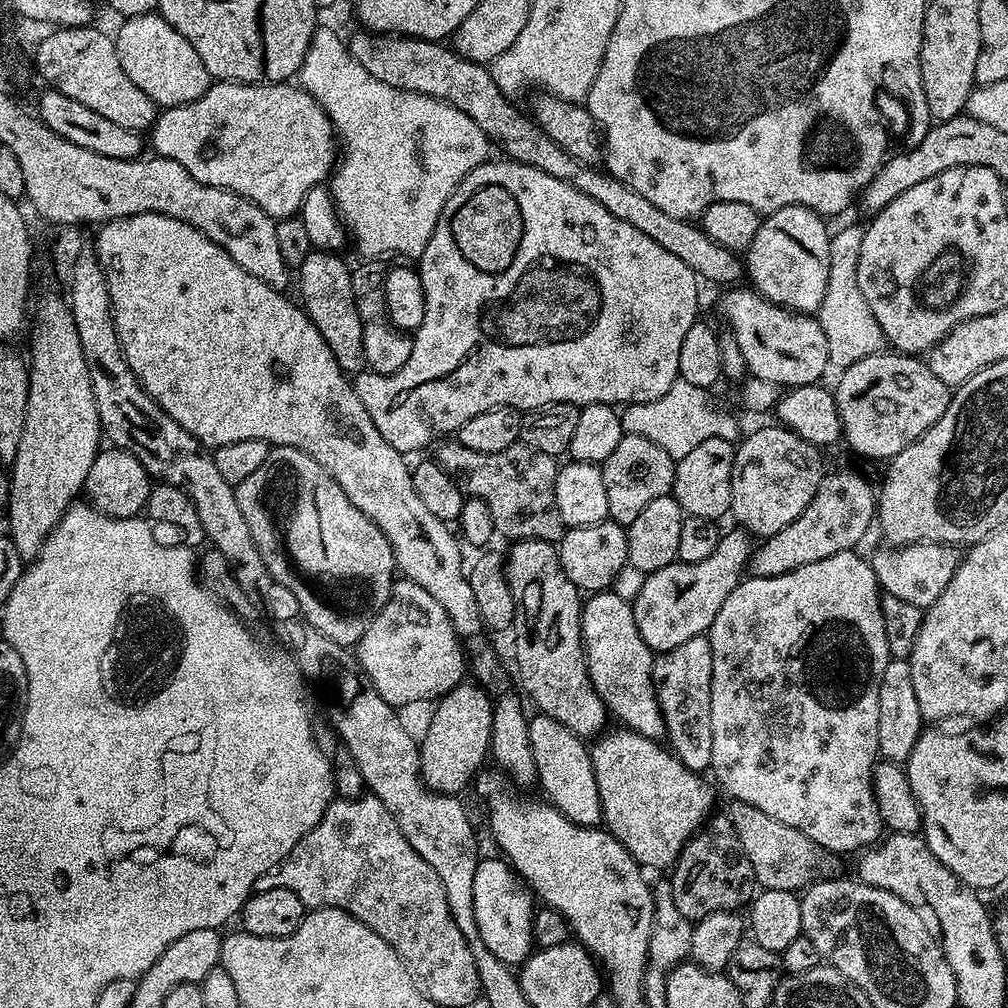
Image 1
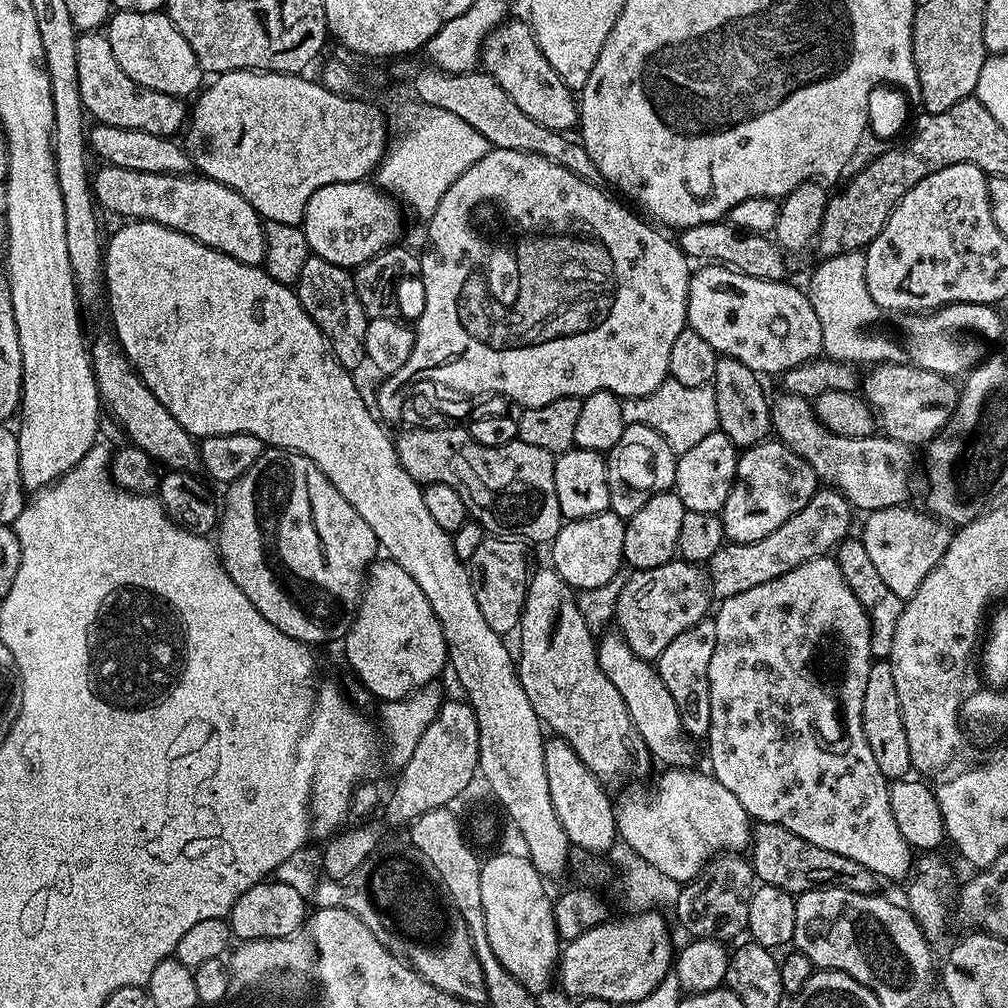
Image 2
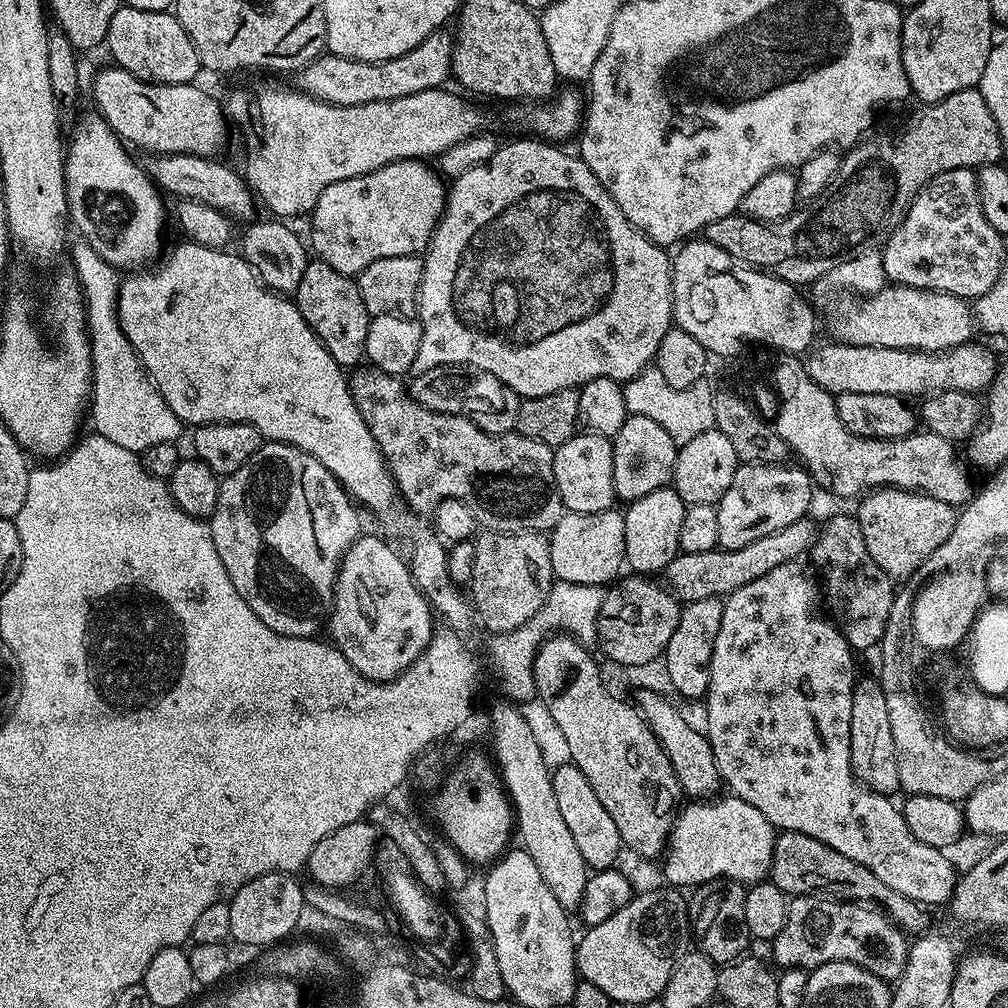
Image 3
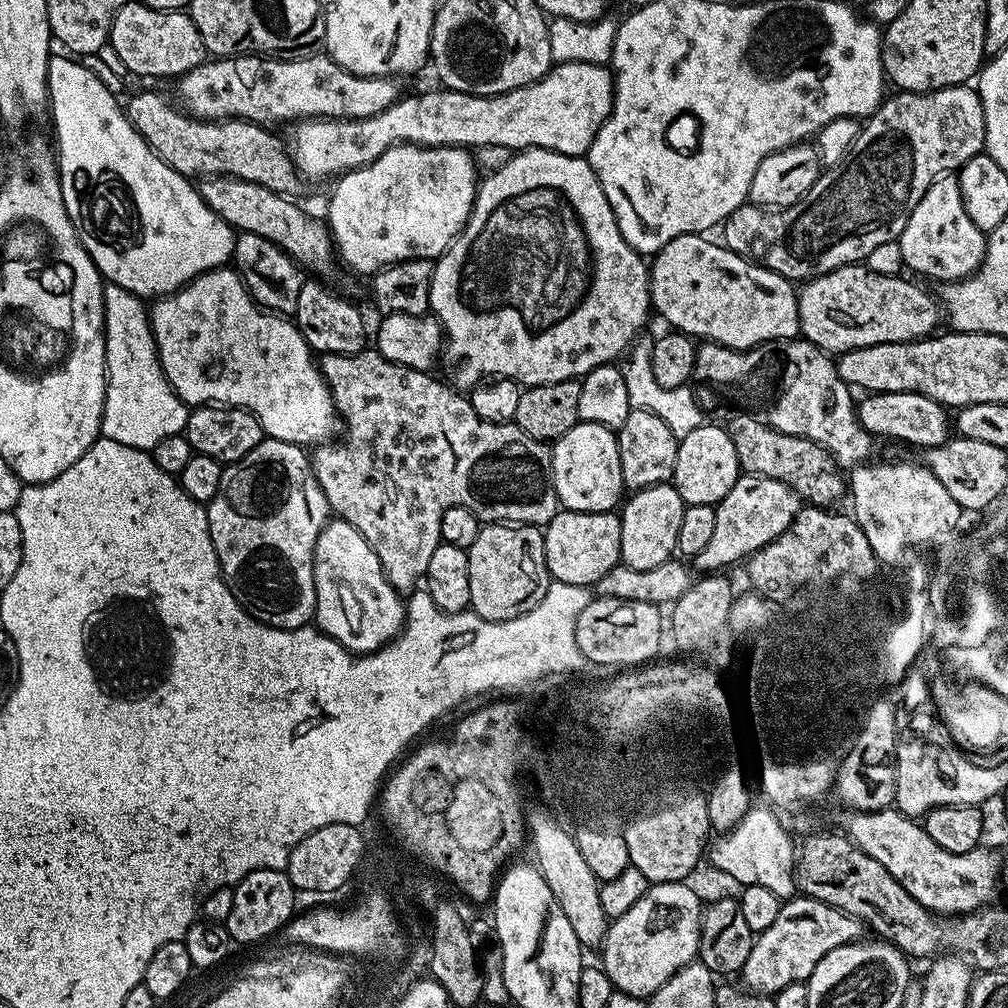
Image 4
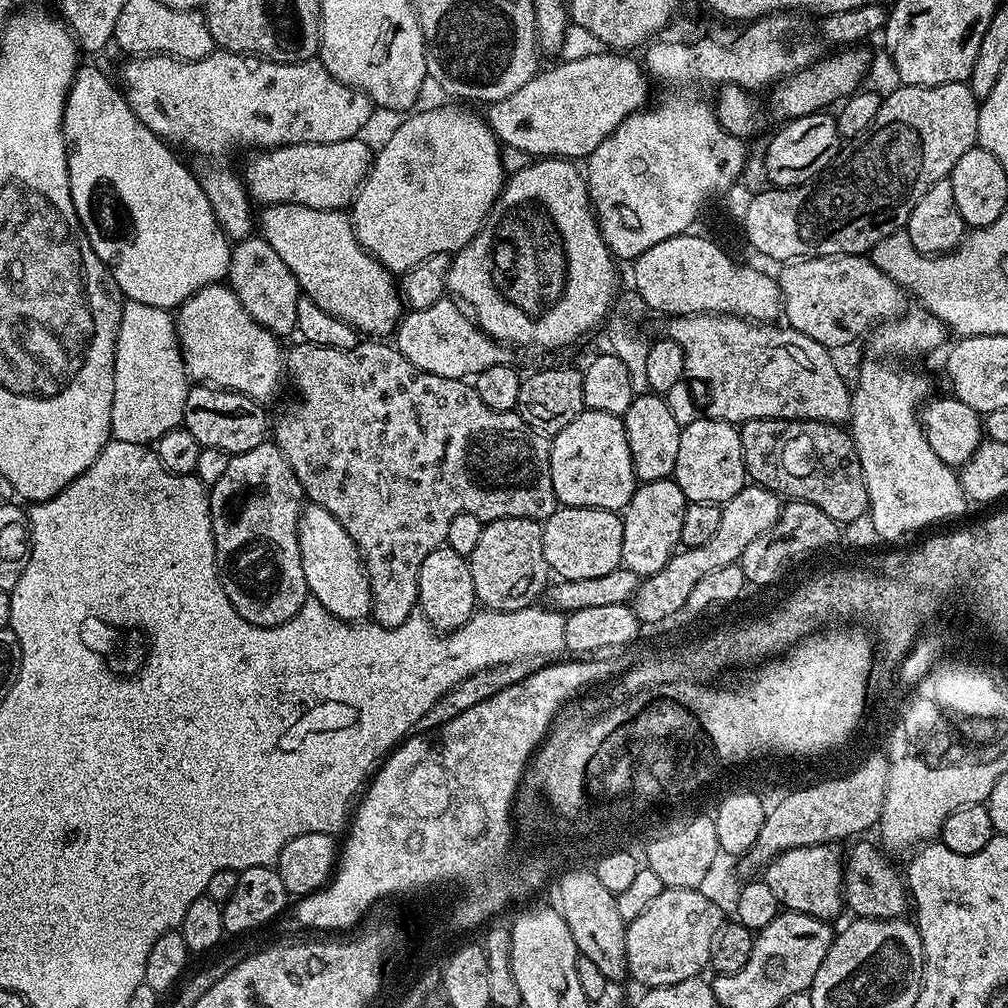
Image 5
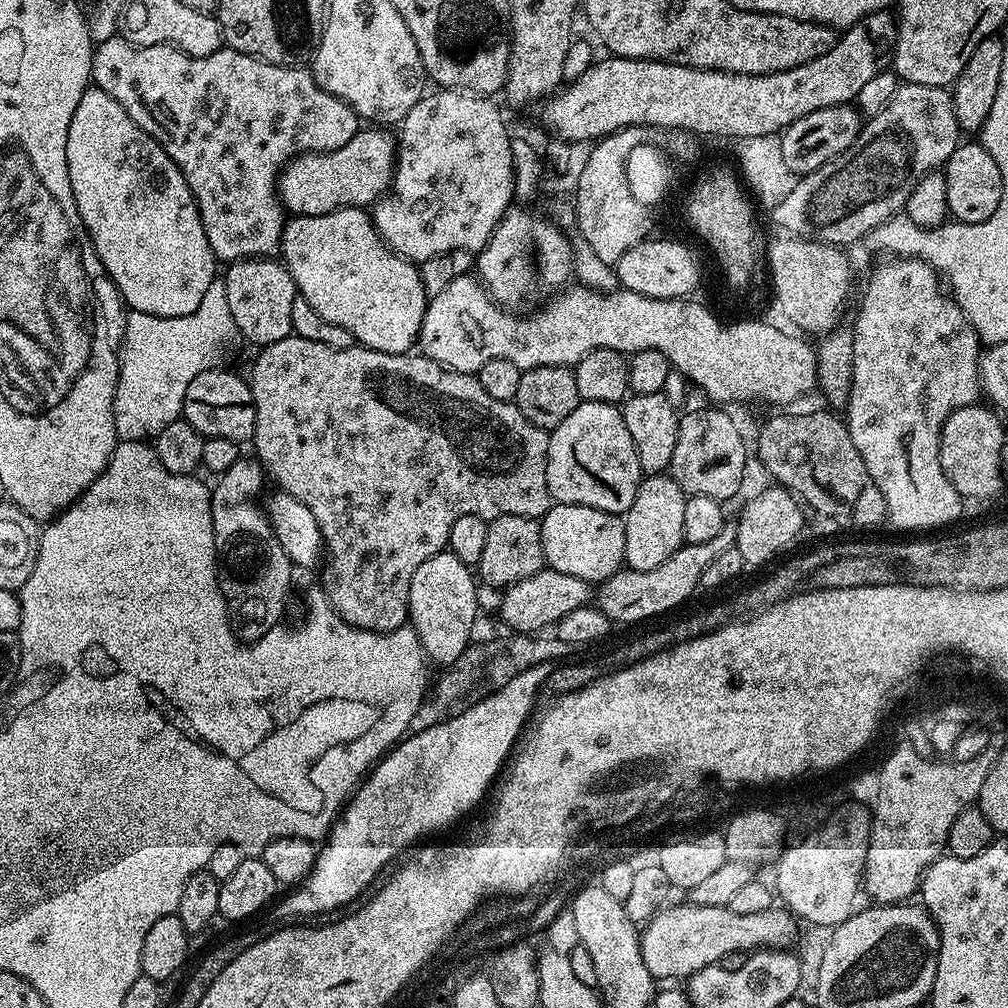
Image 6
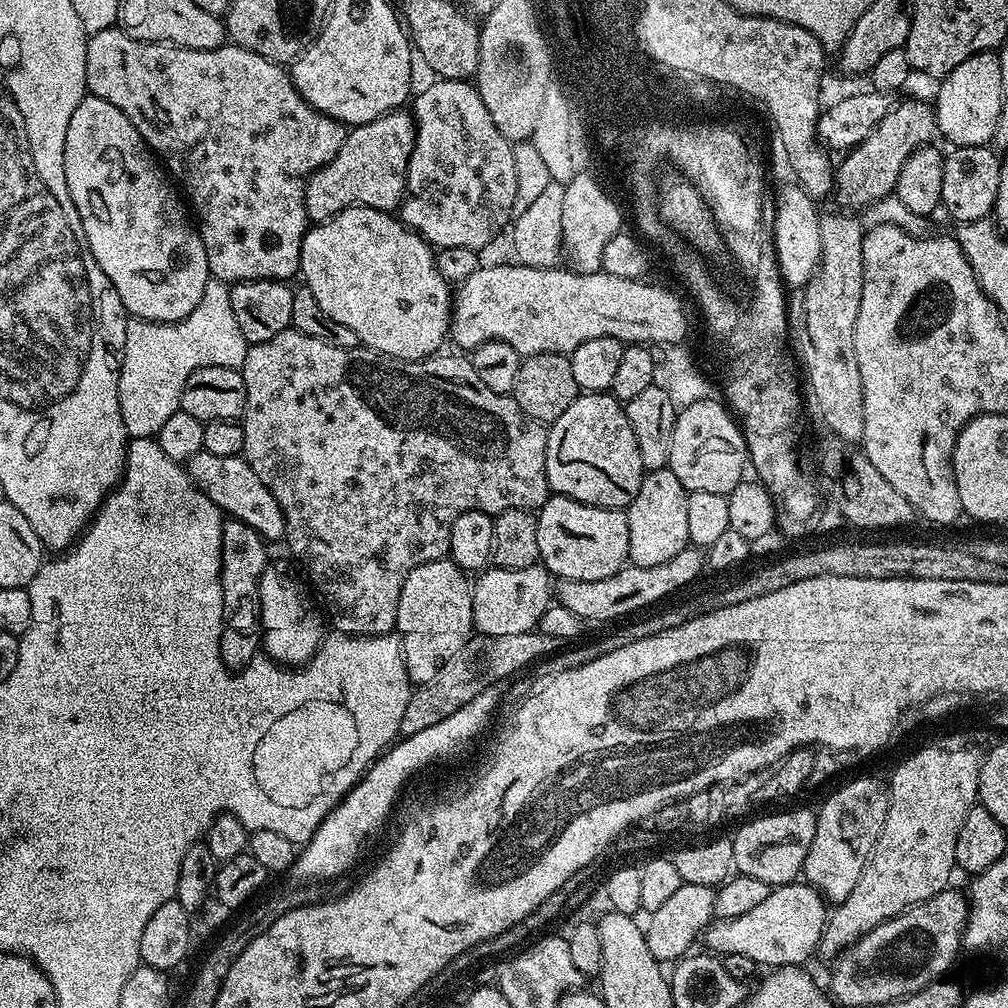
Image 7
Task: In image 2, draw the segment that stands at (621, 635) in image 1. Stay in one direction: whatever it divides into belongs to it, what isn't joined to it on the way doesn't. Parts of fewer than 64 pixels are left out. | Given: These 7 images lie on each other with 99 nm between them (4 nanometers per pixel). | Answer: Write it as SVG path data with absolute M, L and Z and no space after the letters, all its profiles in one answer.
M619 631L610 632L601 635L596 645L598 666L602 674L610 678L618 694L622 694L622 702L626 702L626 710L630 710L630 718L634 718L634 726L638 726L638 734L642 734L642 742L646 742L653 761L657 765L664 764L660 766L665 769L692 768L696 760L697 741L684 731L670 690L666 690L666 682L662 682L660 673L649 661L638 658L638 654L630 650Z

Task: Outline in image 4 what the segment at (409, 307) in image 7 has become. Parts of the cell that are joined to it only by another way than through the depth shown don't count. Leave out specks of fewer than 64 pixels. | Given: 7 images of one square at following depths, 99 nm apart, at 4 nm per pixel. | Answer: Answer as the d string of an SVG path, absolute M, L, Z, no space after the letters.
M214 176L205 179L199 185L200 197L228 225L240 232L262 234L270 242L274 242L287 256L291 256L301 269L312 274L328 272L334 264L334 241L323 219L315 220L308 212L303 212L292 198L279 196L274 190L266 190L266 186L258 186L254 182L233 180L230 176Z

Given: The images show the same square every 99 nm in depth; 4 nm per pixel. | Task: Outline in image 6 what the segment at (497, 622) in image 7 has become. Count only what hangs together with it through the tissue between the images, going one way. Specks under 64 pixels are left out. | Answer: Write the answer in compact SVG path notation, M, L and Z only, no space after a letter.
M543 567L538 574L530 574L530 578L522 578L522 582L514 582L503 589L500 600L500 616L509 624L513 633L536 634L547 626L554 626L570 610L585 607L590 600L590 585L582 578L570 578L570 574L556 572L550 567Z

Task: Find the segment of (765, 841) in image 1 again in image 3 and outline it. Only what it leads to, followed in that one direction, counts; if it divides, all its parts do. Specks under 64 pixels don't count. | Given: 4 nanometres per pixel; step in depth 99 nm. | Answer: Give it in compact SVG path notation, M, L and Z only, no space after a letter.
M781 831L777 835L770 880L792 898L811 894L871 906L883 912L905 934L920 934L929 927L928 916L924 913L927 911L917 901L906 898L906 894L898 894L898 890L890 890L890 886L886 886L882 878L870 874L862 862L854 862L854 858L846 858L846 854L838 854L838 850L801 832Z

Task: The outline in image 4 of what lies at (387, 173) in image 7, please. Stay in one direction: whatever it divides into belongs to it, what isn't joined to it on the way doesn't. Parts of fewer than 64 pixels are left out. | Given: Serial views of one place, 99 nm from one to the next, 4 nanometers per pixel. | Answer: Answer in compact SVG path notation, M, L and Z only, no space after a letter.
M140 92L126 100L128 121L166 166L189 178L230 176L266 186L266 190L274 190L285 198L297 195L302 177L285 143L272 133L275 131L248 120L202 120L173 104L160 92Z

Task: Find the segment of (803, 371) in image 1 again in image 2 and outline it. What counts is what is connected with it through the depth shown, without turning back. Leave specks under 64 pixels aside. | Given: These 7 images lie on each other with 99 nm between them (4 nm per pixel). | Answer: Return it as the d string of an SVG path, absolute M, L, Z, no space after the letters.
M705 263L703 266L691 273L688 277L688 318L687 327L694 329L698 334L702 334L702 338L706 338L706 342L710 342L710 346L714 346L714 350L720 356L729 356L730 358L738 358L738 362L742 362L746 366L750 366L750 370L754 370L757 374L765 374L764 372L777 372L783 374L789 372L794 366L805 364L807 360L815 360L823 353L822 346L822 325L818 322L818 314L814 314L814 306L810 306L807 291L795 288L794 285L788 284L784 280L763 280L762 278L754 278L750 274L742 274L737 268L730 268L726 264Z

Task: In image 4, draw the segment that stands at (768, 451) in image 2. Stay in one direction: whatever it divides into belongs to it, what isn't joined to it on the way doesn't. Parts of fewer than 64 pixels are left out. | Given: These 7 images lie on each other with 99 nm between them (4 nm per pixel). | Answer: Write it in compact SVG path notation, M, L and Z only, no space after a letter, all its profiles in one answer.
M741 474L730 489L730 494L715 505L716 525L710 543L702 549L702 554L694 558L694 564L704 574L714 574L719 570L728 570L731 564L747 561L762 546L774 542L794 522L800 512L802 501L800 495L786 482L774 478Z

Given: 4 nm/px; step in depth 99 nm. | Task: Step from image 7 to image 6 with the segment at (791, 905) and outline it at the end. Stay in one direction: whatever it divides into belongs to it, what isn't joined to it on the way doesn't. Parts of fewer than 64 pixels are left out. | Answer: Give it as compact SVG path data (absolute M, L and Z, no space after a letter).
M691 902L674 904L661 908L643 925L640 933L646 968L660 982L683 981L702 970L702 966L715 964L735 952L748 954L762 948L787 949L791 945L788 943L796 936L797 917L780 906L767 908L760 914L734 914L730 907L702 906Z

